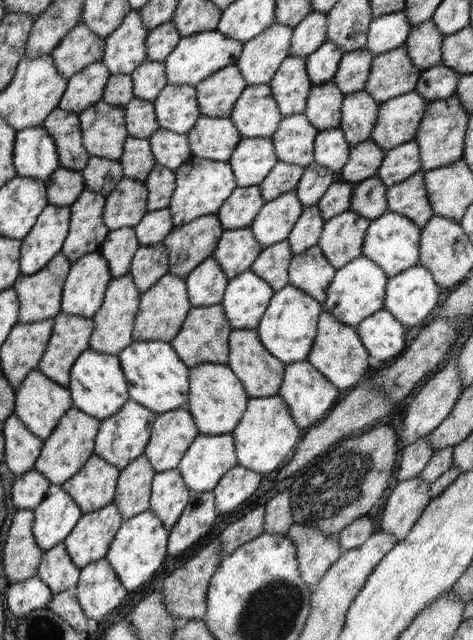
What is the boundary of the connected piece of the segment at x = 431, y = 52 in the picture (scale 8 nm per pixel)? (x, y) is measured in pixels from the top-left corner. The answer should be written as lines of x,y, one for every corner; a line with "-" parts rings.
430,20
415,25
408,34
405,46
418,69
428,69
441,63
444,34

